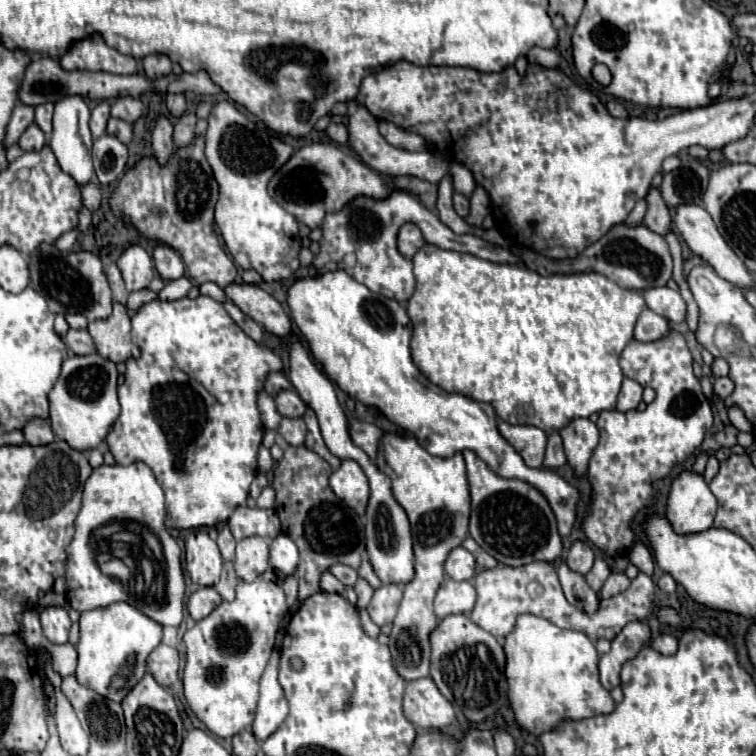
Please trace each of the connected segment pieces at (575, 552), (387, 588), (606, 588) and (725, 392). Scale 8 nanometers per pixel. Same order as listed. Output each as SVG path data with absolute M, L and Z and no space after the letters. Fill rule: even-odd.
M573 543L569 555L567 555L567 565L569 569L573 569L575 573L581 573L581 575L587 575L589 569L593 567L593 561L595 561L595 555L593 555L593 549L587 545L587 543Z
M383 585L379 589L375 589L375 595L367 607L373 623L381 625L389 625L397 613L397 607L401 603L401 587L399 585Z
M611 573L601 589L601 599L609 599L615 597L617 593L623 593L629 587L629 579L625 577L625 573Z
M719 377L719 379L715 379L715 383L713 383L713 391L719 395L719 397L729 397L731 395L731 391L733 391L733 381L729 379L729 377Z

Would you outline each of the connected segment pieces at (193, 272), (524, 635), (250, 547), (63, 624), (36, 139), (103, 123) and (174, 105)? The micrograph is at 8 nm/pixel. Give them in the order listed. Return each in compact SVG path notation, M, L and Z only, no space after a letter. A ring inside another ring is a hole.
M201 135L195 137L191 145L177 149L165 167L157 169L157 161L153 157L139 161L121 177L119 187L111 197L111 209L125 217L145 237L173 247L181 255L187 267L187 275L199 285L203 281L211 281L219 287L227 287L235 279L237 269L231 257L227 257L227 253L219 245L213 229L217 181L203 149L205 137Z
M521 615L517 617L517 625L511 631L511 635L505 637L503 649L507 657L505 675L509 683L509 703L519 725L529 729L531 733L535 735L549 733L549 729L557 729L557 725L563 725L565 721L581 721L587 717L611 713L615 709L615 701L611 699L609 691L599 683L599 671L597 671L599 655L595 645L585 633L573 629L561 629L537 615Z
M247 537L237 543L235 571L243 581L255 581L269 567L269 537Z
M45 607L41 611L41 627L51 643L67 643L71 619L63 607Z
M35 123L27 127L27 131L19 139L19 147L23 151L37 151L37 149L43 149L43 145L45 145L45 135Z
M101 101L93 111L91 111L91 135L97 139L101 135L105 135L105 127L107 127L107 121L109 121L109 111L111 111L111 105L109 101Z
M177 93L177 95L167 95L165 97L165 103L167 103L167 109L169 109L169 113L173 115L173 117L181 117L183 113L185 113L185 109L187 109L187 103L185 103L185 97L183 97L183 93Z

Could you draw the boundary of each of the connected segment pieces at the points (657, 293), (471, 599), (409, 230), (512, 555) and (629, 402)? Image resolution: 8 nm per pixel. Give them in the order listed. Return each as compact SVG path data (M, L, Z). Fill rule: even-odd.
M653 287L653 289L643 289L641 295L645 299L645 305L651 311L663 315L671 323L685 321L687 305L685 305L683 297L679 295L679 291L673 291L669 287Z
M445 579L435 595L435 615L439 619L453 613L471 613L475 605L475 587L471 581Z
M405 223L399 231L399 237L397 237L399 253L405 259L411 259L417 253L417 249L421 249L423 245L425 245L425 239L423 239L419 227L415 223Z
M463 451L467 465L467 481L471 491L471 521L469 535L477 545L503 565L521 567L533 561L555 563L561 557L561 537L557 533L555 515L539 489L527 481L511 481L499 477L473 451ZM517 495L517 497L511 497Z
M623 379L623 387L617 399L617 411L631 411L637 409L643 397L643 387L633 379Z

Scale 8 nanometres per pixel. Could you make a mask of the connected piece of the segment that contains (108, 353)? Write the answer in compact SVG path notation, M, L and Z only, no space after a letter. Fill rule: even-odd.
M113 303L113 313L107 319L91 321L89 333L95 341L97 353L115 363L127 361L129 357L137 359L141 355L141 349L131 337L131 319L121 303Z

